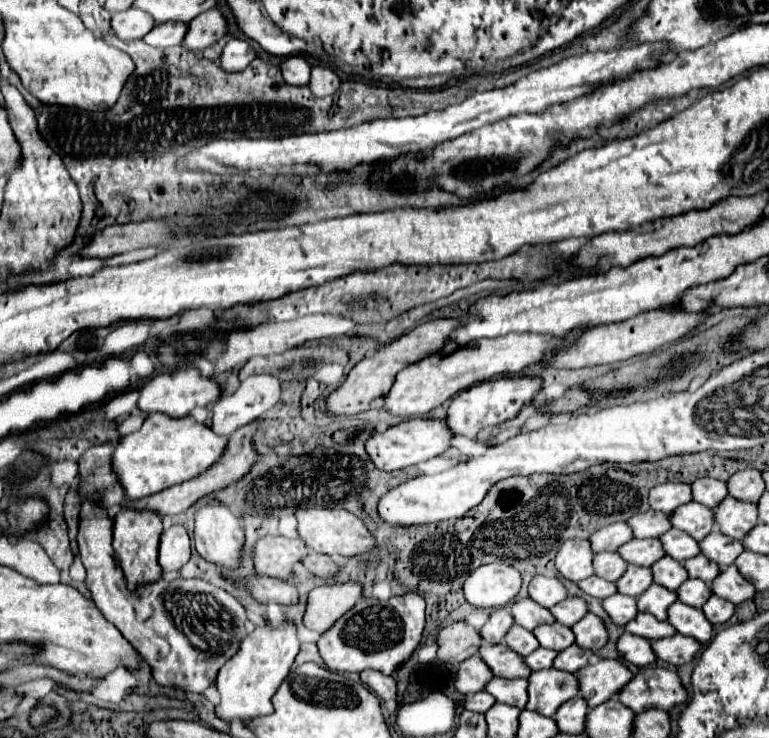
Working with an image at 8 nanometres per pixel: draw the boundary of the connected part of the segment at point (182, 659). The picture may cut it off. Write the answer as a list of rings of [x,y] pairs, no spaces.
[[[82,502],[80,506],[78,550],[94,604],[134,646],[140,658],[150,664],[158,684],[202,694],[248,636],[244,626],[248,622],[246,608],[232,594],[204,580],[184,580],[182,576],[174,580],[160,578],[130,590],[112,550],[112,518],[108,518],[108,510],[96,510],[92,502]]]

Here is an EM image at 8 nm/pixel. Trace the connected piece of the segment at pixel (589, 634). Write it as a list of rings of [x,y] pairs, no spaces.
[[[592,612],[586,614],[580,622],[576,622],[572,626],[572,632],[576,634],[576,644],[582,648],[590,648],[590,650],[600,650],[610,640],[604,620],[600,620]]]

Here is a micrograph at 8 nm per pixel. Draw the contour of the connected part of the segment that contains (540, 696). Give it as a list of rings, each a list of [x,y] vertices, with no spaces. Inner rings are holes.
[[[556,668],[536,670],[528,678],[528,710],[544,716],[554,716],[556,710],[580,692],[576,674],[562,672]]]

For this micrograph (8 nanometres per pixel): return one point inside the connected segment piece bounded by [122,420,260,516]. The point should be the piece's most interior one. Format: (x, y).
(240, 455)

